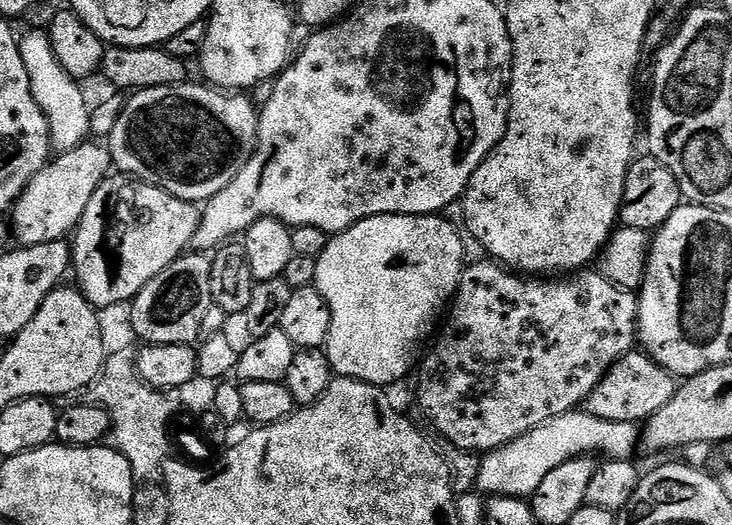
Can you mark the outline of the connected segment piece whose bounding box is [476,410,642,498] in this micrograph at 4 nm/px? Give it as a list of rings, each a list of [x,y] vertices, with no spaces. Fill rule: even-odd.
[[[573,410],[558,418],[550,418],[550,422],[542,422],[542,426],[514,438],[509,444],[483,453],[476,488],[488,492],[489,497],[530,498],[554,466],[562,466],[562,462],[570,462],[570,458],[596,452],[605,452],[603,455],[609,460],[626,460],[633,455],[631,452],[638,448],[641,440],[641,429],[635,424],[606,422],[602,418],[594,418],[589,412]]]

